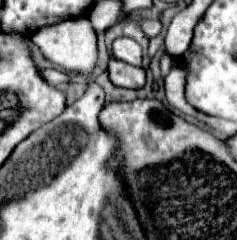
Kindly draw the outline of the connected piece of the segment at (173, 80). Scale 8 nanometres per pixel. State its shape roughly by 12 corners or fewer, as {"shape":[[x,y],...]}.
{"shape":[[174,59],[166,75],[166,99],[174,109],[196,117],[184,99],[186,71]]}

